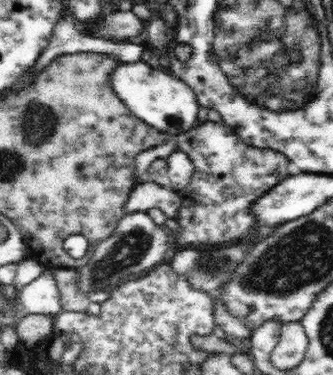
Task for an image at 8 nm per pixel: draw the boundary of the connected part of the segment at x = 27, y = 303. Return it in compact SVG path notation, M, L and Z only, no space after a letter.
M47 266L35 280L23 286L21 292L21 304L25 306L27 314L53 315L61 314L62 304L59 304L59 293L54 272Z

